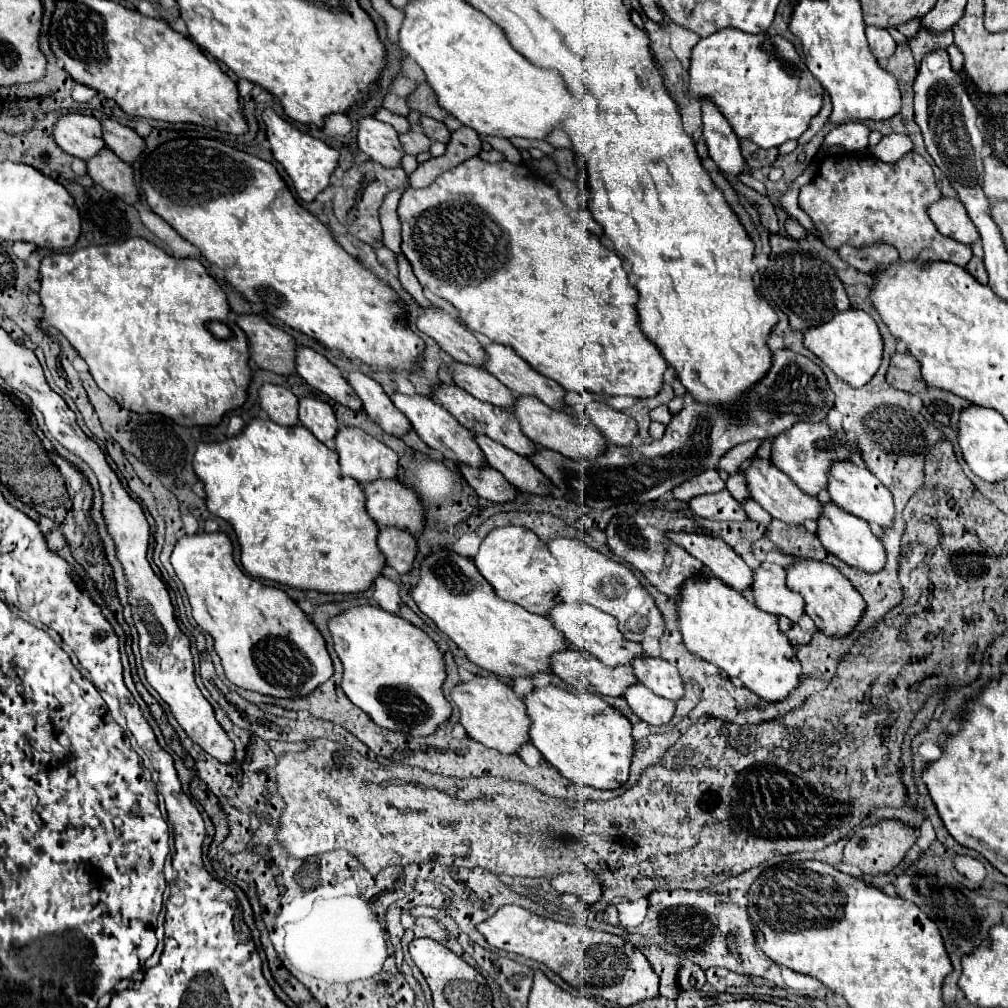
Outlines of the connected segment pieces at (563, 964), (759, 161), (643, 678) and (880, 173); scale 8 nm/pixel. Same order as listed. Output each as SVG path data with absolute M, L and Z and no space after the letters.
M502 906L494 916L478 924L478 932L492 948L526 956L542 962L566 984L588 990L590 996L600 996L620 1006L630 1006L646 998L658 996L658 976L646 956L620 936L574 926L536 916L522 906Z
M742 140L740 148L742 148L742 156L750 168L772 166L778 156L778 148L768 148L768 152L764 152L764 148L756 148L756 144L752 144L750 140Z
M640 656L640 660L632 660L632 668L638 682L642 682L654 694L668 700L678 700L684 694L678 670L666 660L654 656Z
M908 152L894 164L886 164L874 156L864 156L864 158L828 156L820 162L814 180L808 186L800 188L798 204L812 218L814 228L818 230L824 246L832 250L838 250L844 244L858 248L858 246L866 246L874 242L888 242L894 248L898 248L902 260L914 260L914 258L920 258L922 262L944 260L964 268L968 260L972 258L972 246L960 244L948 236L942 236L926 214L926 206L936 202L942 196L934 182L932 166L916 152Z

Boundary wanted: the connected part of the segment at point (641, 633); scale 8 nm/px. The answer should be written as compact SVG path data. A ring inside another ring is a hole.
M494 528L482 540L474 564L500 598L520 604L528 612L546 614L558 604L592 604L618 620L618 628L626 640L642 642L646 636L660 638L664 632L664 620L654 606L654 598L636 576L622 562L592 550L582 540L556 538L546 548L528 528Z

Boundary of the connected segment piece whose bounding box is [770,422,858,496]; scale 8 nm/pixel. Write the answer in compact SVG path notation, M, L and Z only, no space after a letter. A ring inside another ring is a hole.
M822 422L818 424L794 424L788 432L782 432L772 440L772 454L770 460L776 468L780 468L784 474L788 474L800 490L804 490L810 496L816 496L820 490L826 488L826 474L832 460L844 460L850 458L850 450L856 450L856 440L850 432L832 434L830 428Z

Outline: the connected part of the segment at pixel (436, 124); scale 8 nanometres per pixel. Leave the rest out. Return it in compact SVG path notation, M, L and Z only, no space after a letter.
M420 116L420 128L424 130L424 134L430 140L438 140L438 142L444 142L444 144L450 140L450 132L444 126L444 122L440 122L440 120L434 120L434 118L428 118L428 116Z

